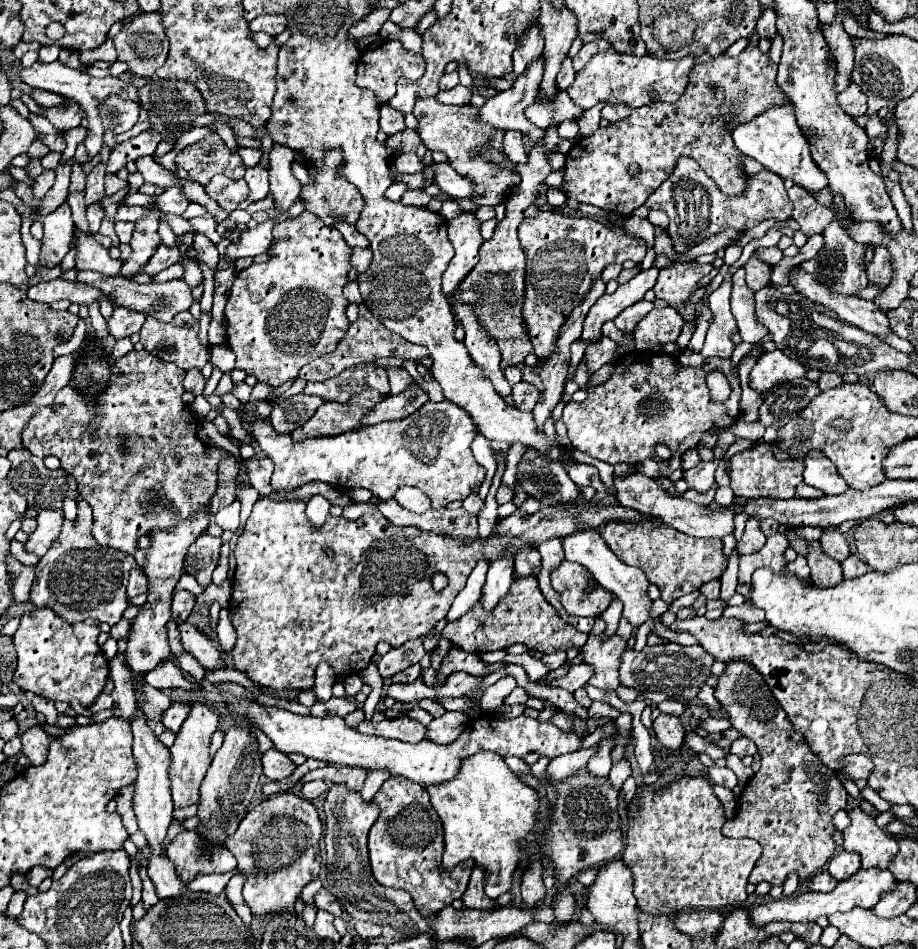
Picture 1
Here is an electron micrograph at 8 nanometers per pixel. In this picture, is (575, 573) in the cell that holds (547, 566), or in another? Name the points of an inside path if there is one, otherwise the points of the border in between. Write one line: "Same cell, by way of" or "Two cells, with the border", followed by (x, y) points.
Two cells, with the border (562, 605), (558, 592), (555, 592), (551, 586), (550, 577), (551, 572), (556, 570), (565, 559)

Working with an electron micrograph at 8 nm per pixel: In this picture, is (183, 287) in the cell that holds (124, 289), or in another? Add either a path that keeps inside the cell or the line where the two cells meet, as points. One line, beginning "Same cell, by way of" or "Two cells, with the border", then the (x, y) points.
Same cell, by way of (153, 288)

